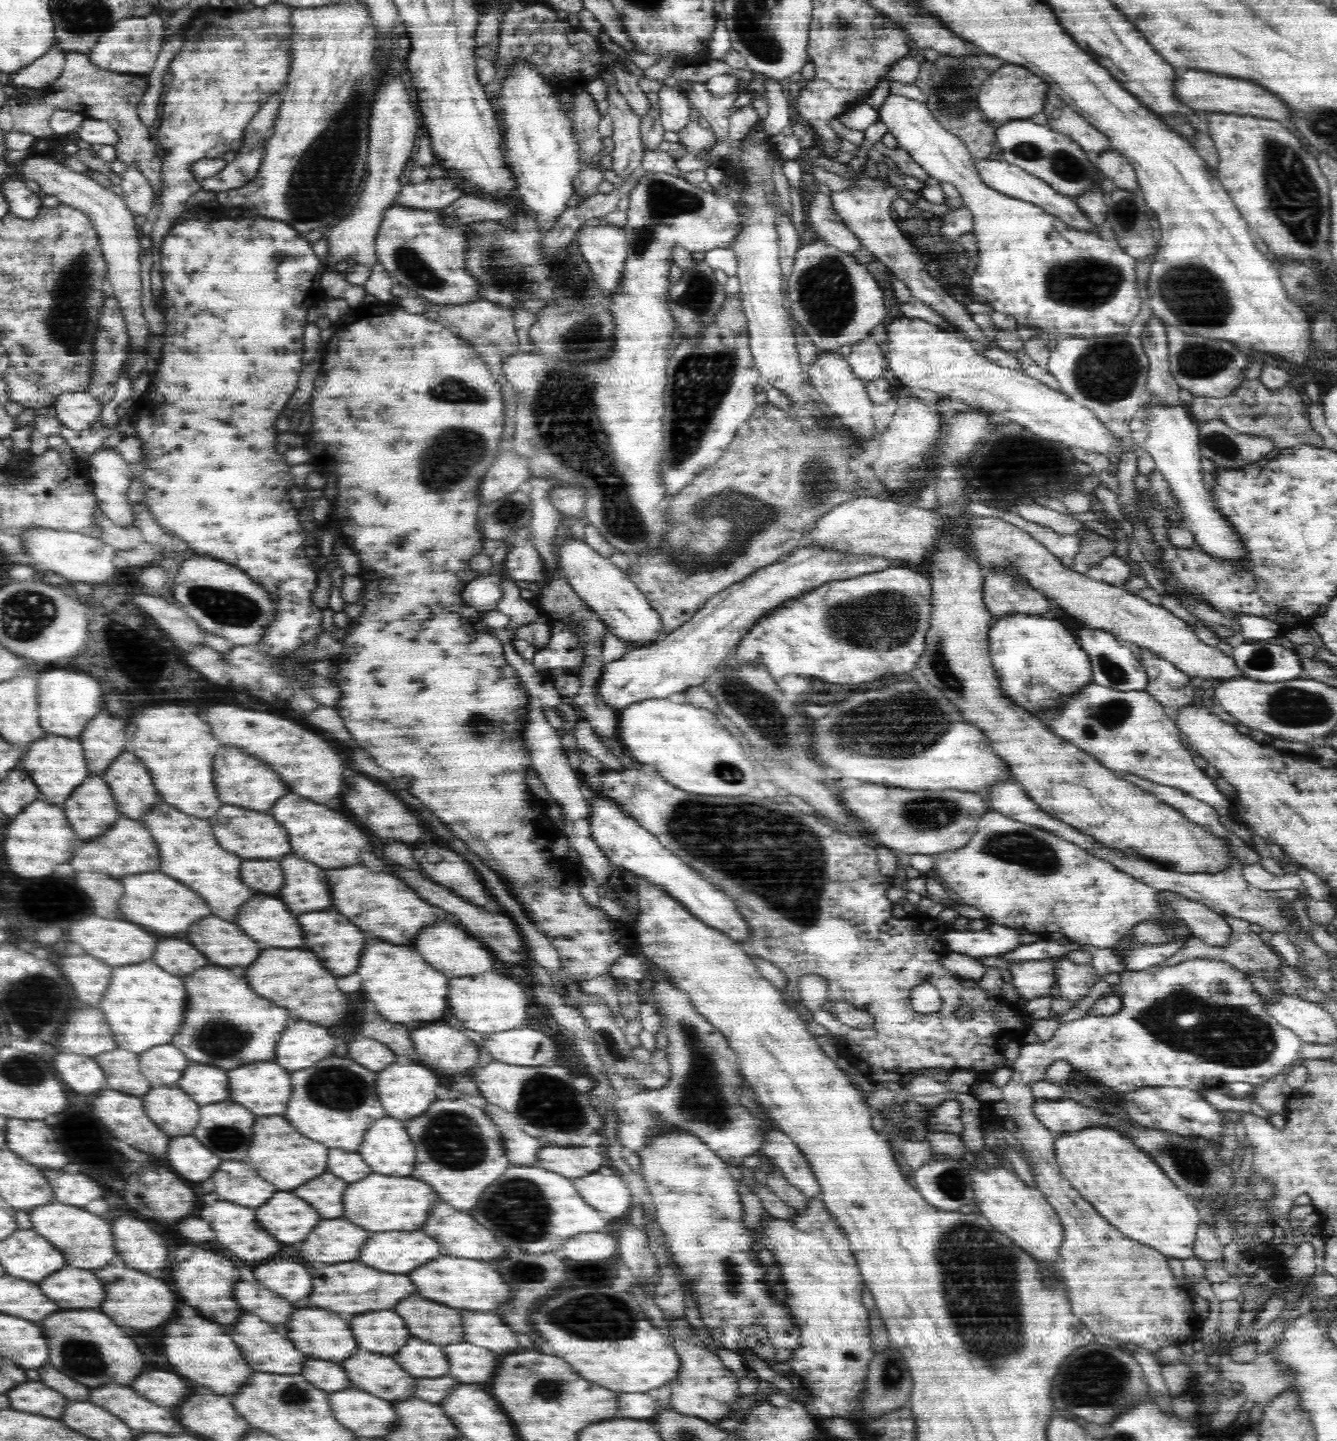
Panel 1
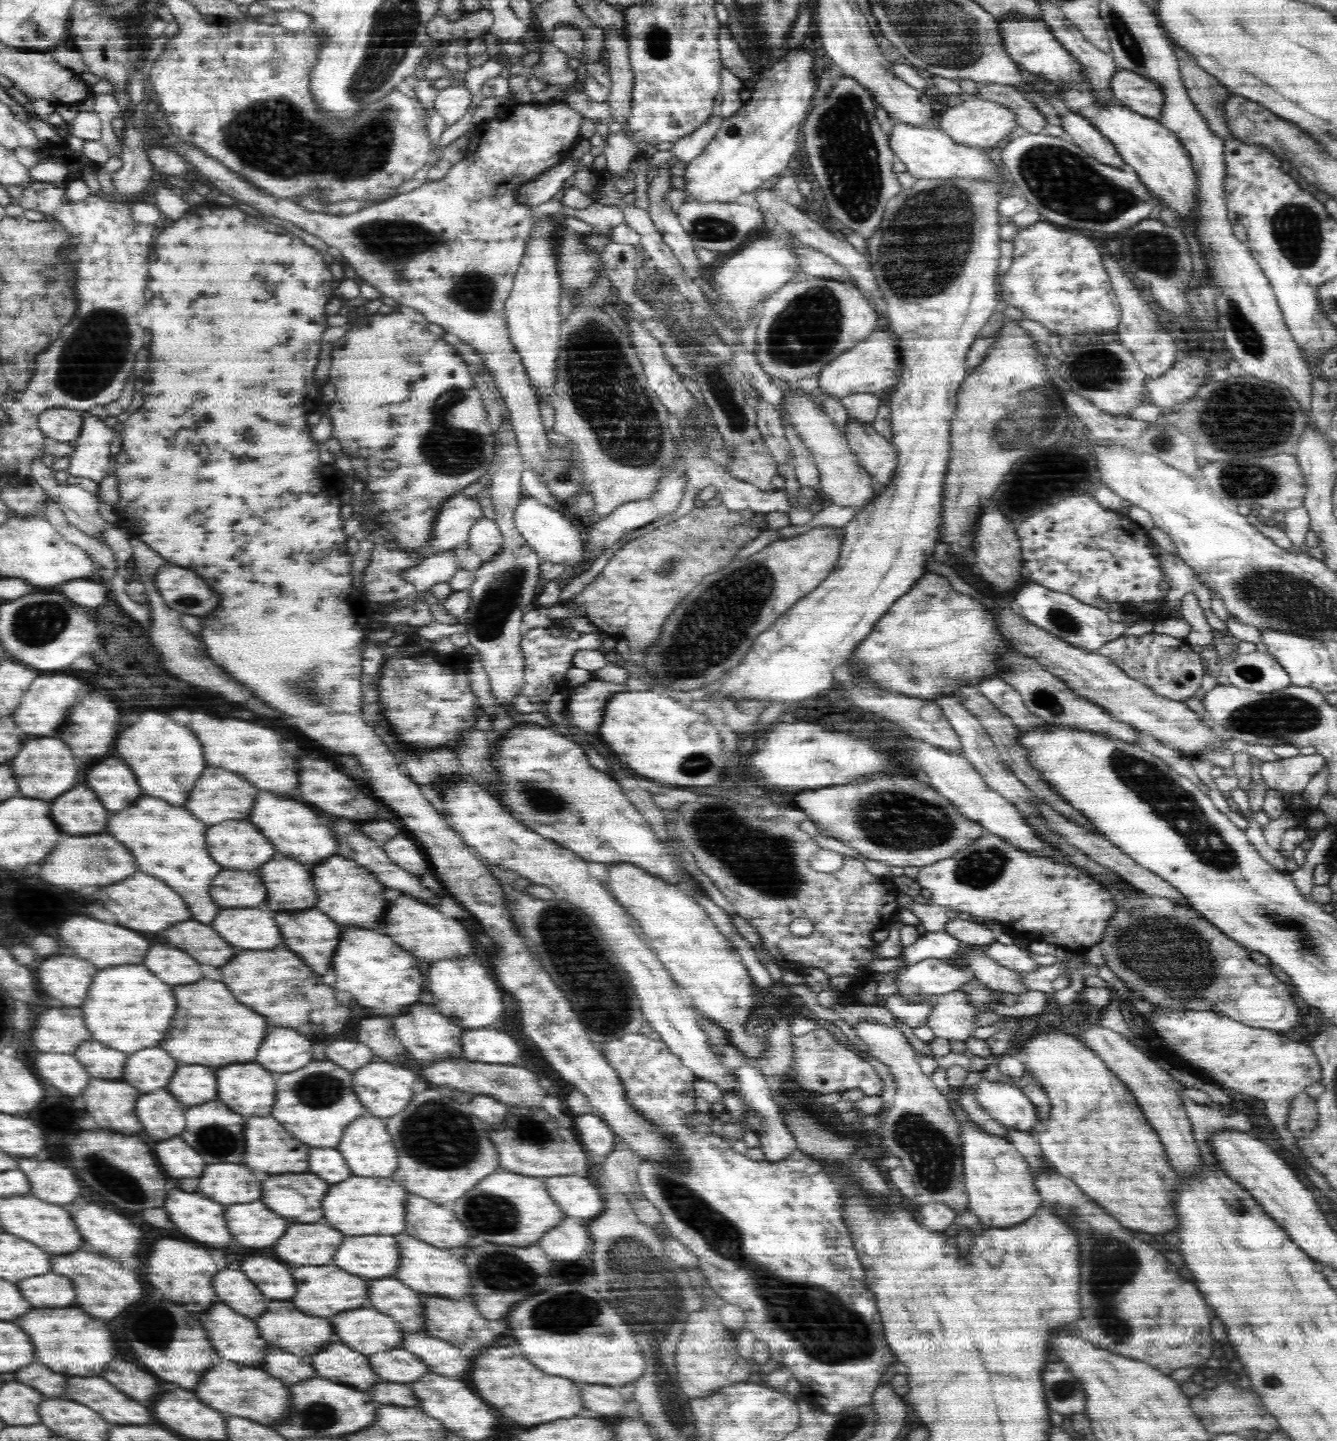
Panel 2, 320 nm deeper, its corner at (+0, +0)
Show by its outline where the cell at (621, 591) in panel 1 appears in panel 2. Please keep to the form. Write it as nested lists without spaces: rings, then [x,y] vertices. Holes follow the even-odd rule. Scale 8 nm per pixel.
[[[527,494],[519,498],[519,503],[513,510],[513,519],[518,532],[532,547],[532,550],[538,554],[542,563],[548,561],[573,568],[582,560],[586,560],[585,528],[580,522],[573,520],[564,512],[552,509],[534,497],[528,497]]]

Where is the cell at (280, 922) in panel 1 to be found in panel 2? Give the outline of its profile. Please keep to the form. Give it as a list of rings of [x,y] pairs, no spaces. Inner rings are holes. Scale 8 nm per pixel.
[[[228,908],[218,912],[212,928],[234,946],[244,950],[266,950],[282,944],[278,926],[274,924],[274,912],[262,912],[258,908]]]

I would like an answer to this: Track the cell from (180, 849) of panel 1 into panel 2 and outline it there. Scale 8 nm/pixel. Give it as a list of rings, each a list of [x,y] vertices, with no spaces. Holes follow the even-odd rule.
[[[144,796],[142,800],[138,800],[138,804],[116,812],[110,818],[106,832],[110,832],[116,840],[122,840],[122,844],[126,844],[130,852],[134,852],[140,872],[168,882],[186,900],[186,904],[190,904],[190,912],[194,912],[192,918],[208,924],[216,918],[216,910],[220,912],[220,908],[208,894],[210,880],[220,872],[220,866],[210,858],[206,850],[206,830],[208,826],[183,806],[172,806],[164,800]]]

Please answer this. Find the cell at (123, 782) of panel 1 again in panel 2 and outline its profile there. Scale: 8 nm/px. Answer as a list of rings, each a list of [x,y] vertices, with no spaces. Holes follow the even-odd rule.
[[[108,758],[92,768],[86,776],[86,786],[98,792],[98,798],[106,804],[106,810],[122,810],[130,806],[134,798],[142,796],[130,766],[116,758]]]

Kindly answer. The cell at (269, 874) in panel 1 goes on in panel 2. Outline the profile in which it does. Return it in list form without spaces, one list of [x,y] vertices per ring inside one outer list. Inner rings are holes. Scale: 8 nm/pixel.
[[[222,870],[214,878],[210,896],[222,904],[222,908],[254,908],[266,898],[266,888],[256,874],[240,870]]]

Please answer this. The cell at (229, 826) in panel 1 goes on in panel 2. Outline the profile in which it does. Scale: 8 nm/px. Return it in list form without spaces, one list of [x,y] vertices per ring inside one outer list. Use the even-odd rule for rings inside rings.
[[[226,820],[224,824],[212,826],[206,834],[206,844],[210,848],[210,856],[214,856],[214,860],[218,860],[218,864],[222,864],[224,868],[254,870],[276,854],[274,846],[268,842],[268,838],[262,836],[256,826],[252,826],[250,822],[244,822],[244,820]]]

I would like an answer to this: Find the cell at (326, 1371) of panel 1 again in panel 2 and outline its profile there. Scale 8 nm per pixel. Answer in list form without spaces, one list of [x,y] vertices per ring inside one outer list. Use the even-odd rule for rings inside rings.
[[[272,1350],[270,1356],[266,1356],[266,1364],[262,1364],[260,1368],[266,1368],[265,1371],[270,1376],[278,1377],[286,1386],[305,1383],[308,1378],[317,1376],[310,1364],[302,1362],[302,1358],[298,1358],[296,1354],[284,1350]]]

